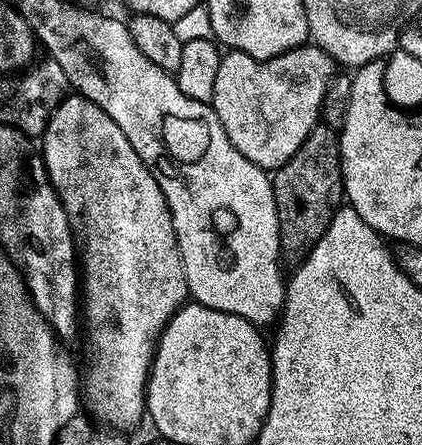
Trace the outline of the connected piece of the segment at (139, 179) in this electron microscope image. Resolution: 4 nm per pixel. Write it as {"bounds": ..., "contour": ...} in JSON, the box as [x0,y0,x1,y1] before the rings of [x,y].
{"bounds":[41,93,189,429],"contour":[[[78,93],[68,94],[58,109],[51,114],[51,120],[48,121],[41,136],[41,154],[43,164],[47,166],[47,176],[51,178],[53,189],[59,194],[61,205],[71,222],[77,251],[81,256],[81,319],[85,324],[85,335],[87,331],[87,372],[84,370],[81,375],[81,395],[85,400],[86,410],[89,412],[90,418],[112,429],[135,427],[145,419],[147,375],[151,372],[151,358],[155,356],[155,345],[159,341],[159,334],[189,299],[187,278],[173,229],[173,217],[169,213],[169,205],[161,193],[161,185],[157,185],[151,170],[141,161],[141,157],[137,157],[137,149],[133,149],[133,145],[129,145],[129,137],[125,137],[125,133],[121,133],[121,129],[113,121],[113,117],[109,117],[109,113],[105,113],[105,109],[101,109],[96,103]]]}

